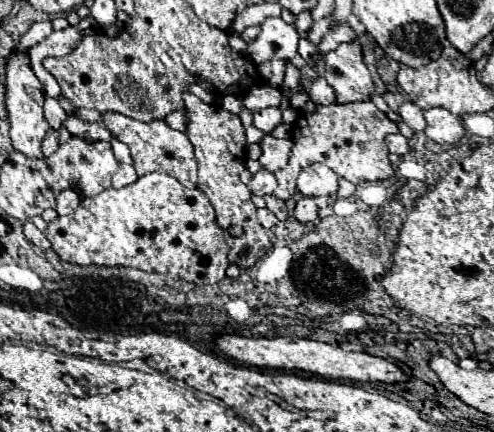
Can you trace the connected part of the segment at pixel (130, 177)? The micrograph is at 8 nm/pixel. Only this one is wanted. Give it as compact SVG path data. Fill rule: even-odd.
M120 165L120 167L116 169L116 173L112 175L112 187L114 187L114 189L120 189L120 187L124 187L124 185L134 183L136 179L138 179L138 175L136 175L136 171L134 171L132 165Z

